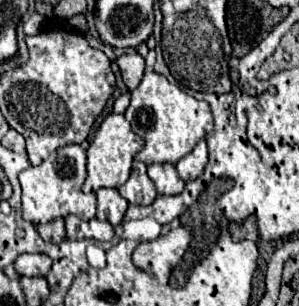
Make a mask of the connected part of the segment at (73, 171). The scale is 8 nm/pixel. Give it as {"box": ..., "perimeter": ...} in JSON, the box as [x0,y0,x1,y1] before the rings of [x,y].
{"box":[20,145,96,225],"perimeter":[[[66,145],[56,149],[56,153],[50,153],[48,159],[44,159],[36,167],[28,167],[20,173],[20,185],[22,185],[22,217],[24,221],[30,221],[32,225],[44,225],[58,217],[76,215],[84,221],[90,221],[96,215],[96,195],[94,193],[82,193],[82,183],[86,181],[86,151],[80,145]]]}

